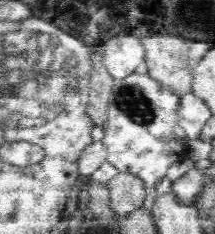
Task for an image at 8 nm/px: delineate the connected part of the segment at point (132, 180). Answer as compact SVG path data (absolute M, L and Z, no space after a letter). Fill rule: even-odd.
M119 172L107 184L109 205L120 216L125 217L135 210L142 209L146 198L146 184L140 177L130 172Z

